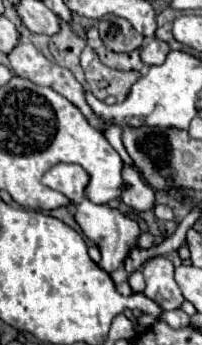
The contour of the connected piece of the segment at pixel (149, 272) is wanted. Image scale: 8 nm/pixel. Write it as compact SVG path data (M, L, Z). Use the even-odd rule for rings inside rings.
M151 257L141 267L145 275L145 295L157 301L163 309L179 309L183 293L173 279L173 263L165 257Z

